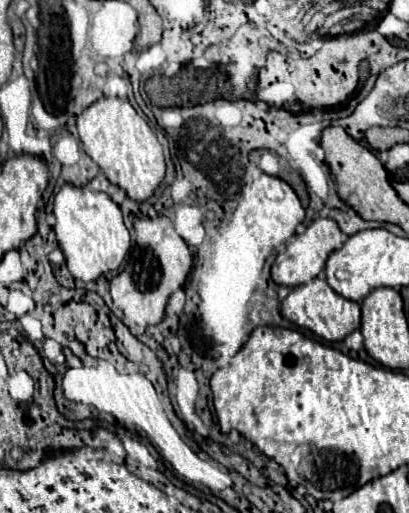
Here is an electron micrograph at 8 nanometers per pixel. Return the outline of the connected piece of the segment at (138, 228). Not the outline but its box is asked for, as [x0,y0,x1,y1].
[111,216,191,326]

